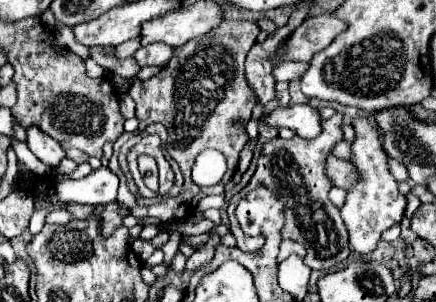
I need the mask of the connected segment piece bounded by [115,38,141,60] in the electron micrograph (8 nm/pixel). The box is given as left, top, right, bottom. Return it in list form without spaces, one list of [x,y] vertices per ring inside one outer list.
[[[133,38],[133,40],[129,40],[129,42],[125,42],[125,44],[121,44],[121,46],[117,46],[117,50],[115,50],[115,56],[121,60],[121,58],[129,58],[137,48],[141,46],[141,42],[137,40],[137,38]]]

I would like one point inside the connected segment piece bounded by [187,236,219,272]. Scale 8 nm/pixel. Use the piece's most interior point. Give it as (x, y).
(204, 255)

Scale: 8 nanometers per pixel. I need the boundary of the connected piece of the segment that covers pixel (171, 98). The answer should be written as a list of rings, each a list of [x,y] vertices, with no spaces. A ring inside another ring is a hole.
[[[223,20],[217,28],[213,28],[209,34],[205,36],[199,36],[199,38],[193,38],[185,44],[185,60],[171,60],[169,66],[165,66],[157,76],[151,76],[147,80],[137,80],[129,88],[128,94],[135,101],[136,117],[139,118],[141,126],[139,130],[147,128],[151,122],[161,122],[165,128],[167,128],[167,142],[165,142],[165,148],[169,148],[169,156],[179,164],[183,176],[185,176],[185,184],[183,184],[183,190],[179,196],[175,198],[167,198],[163,200],[161,204],[155,204],[155,206],[140,206],[136,202],[135,196],[130,192],[127,183],[125,183],[125,177],[121,172],[118,155],[121,146],[131,138],[129,132],[123,132],[121,138],[113,144],[113,154],[111,160],[109,160],[109,168],[117,174],[119,178],[119,188],[117,200],[129,208],[129,212],[137,218],[159,218],[161,222],[177,222],[177,220],[185,220],[185,216],[189,216],[191,212],[197,210],[197,200],[199,200],[199,186],[191,180],[191,168],[195,164],[195,158],[199,152],[203,152],[205,148],[215,148],[219,150],[225,158],[227,158],[227,174],[223,178],[221,184],[217,186],[211,186],[211,188],[201,188],[203,194],[221,194],[223,192],[223,186],[225,182],[231,180],[235,168],[237,168],[237,162],[239,162],[239,154],[243,150],[243,146],[247,144],[247,134],[227,134],[227,130],[233,130],[229,128],[229,120],[233,120],[233,116],[245,116],[245,120],[251,118],[253,114],[253,108],[257,104],[257,96],[255,92],[251,90],[249,82],[245,80],[245,56],[247,52],[251,50],[251,46],[255,44],[257,36],[259,36],[259,28],[255,22],[245,22],[245,20]]]

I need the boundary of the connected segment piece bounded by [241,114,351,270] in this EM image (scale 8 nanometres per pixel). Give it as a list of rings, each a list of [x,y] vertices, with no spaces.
[[[335,114],[333,118],[321,122],[323,132],[313,140],[293,136],[291,140],[273,138],[265,142],[251,182],[241,190],[251,192],[257,186],[265,186],[283,202],[285,238],[291,238],[307,248],[307,256],[303,260],[313,270],[335,270],[351,252],[347,244],[347,228],[343,224],[339,208],[333,206],[327,196],[331,190],[331,182],[325,176],[325,156],[343,138],[341,122],[341,114]]]

